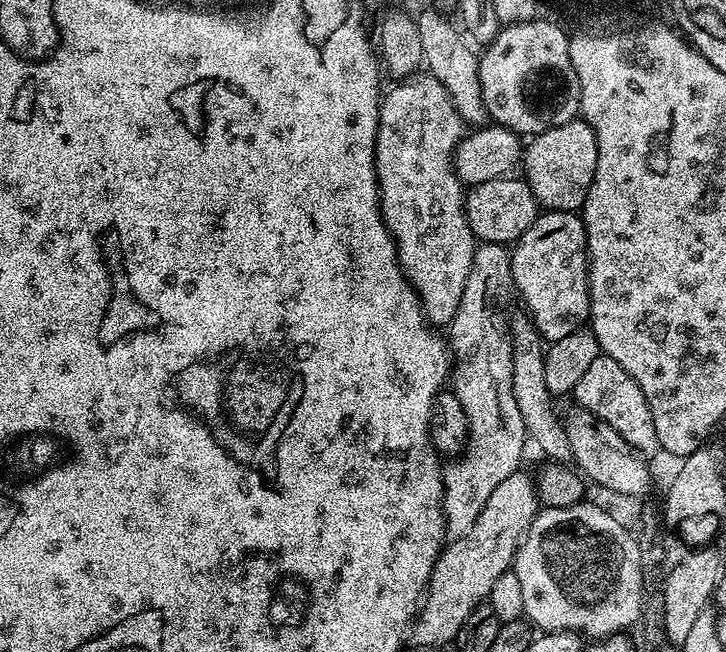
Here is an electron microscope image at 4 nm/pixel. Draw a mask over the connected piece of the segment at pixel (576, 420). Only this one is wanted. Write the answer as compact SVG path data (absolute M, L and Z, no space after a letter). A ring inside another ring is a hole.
M576 406L573 409L569 416L563 417L566 438L570 438L572 464L593 484L614 490L618 495L644 498L652 484L652 472L643 464L641 453L631 448L614 426L599 420L587 408Z

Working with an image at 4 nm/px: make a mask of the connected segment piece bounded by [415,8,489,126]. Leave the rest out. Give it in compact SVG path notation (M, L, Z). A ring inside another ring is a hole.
M432 8L426 9L421 16L417 15L415 21L418 26L418 38L422 38L422 54L427 71L434 78L438 78L438 82L442 82L458 114L465 122L472 126L483 125L489 119L489 114L484 108L482 82L478 78L480 62L477 53L472 53L473 45L461 35L455 23L452 25L442 13L435 12Z

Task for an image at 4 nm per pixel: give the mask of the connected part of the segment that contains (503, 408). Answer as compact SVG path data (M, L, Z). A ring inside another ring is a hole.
M481 243L477 247L470 278L466 278L466 290L462 290L462 302L450 325L450 355L454 361L450 373L450 391L462 402L468 419L468 442L459 458L443 469L444 477L444 527L449 537L455 538L466 534L474 526L474 518L482 514L482 506L490 499L490 494L498 487L498 482L510 478L521 467L520 459L524 456L526 433L522 422L522 413L514 398L514 366L512 365L512 342L506 316L500 313L496 303L504 291L509 291L512 282L512 254L503 244Z

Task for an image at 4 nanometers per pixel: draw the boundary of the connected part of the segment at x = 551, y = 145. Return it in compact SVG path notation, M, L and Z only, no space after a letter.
M583 118L531 137L522 152L523 179L527 180L537 205L549 212L579 213L586 202L586 194L590 194L590 182L594 182L597 166L596 135Z

